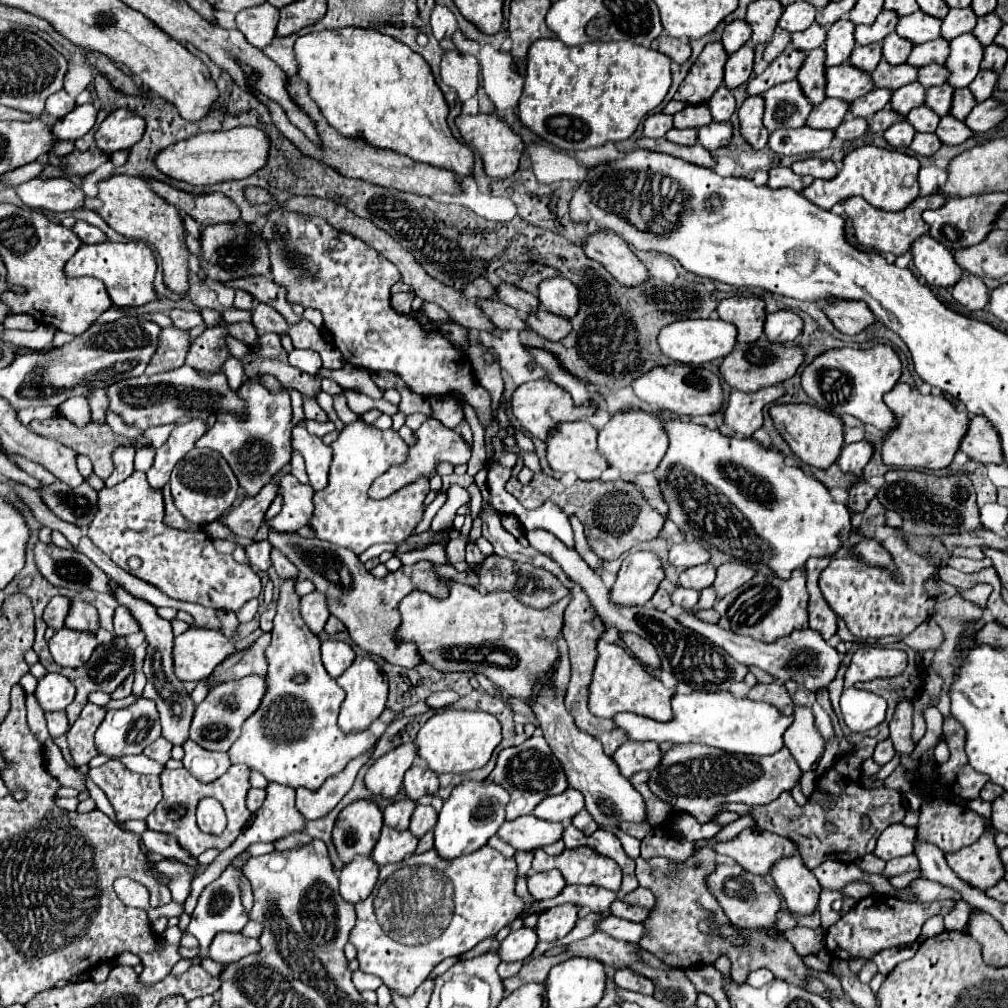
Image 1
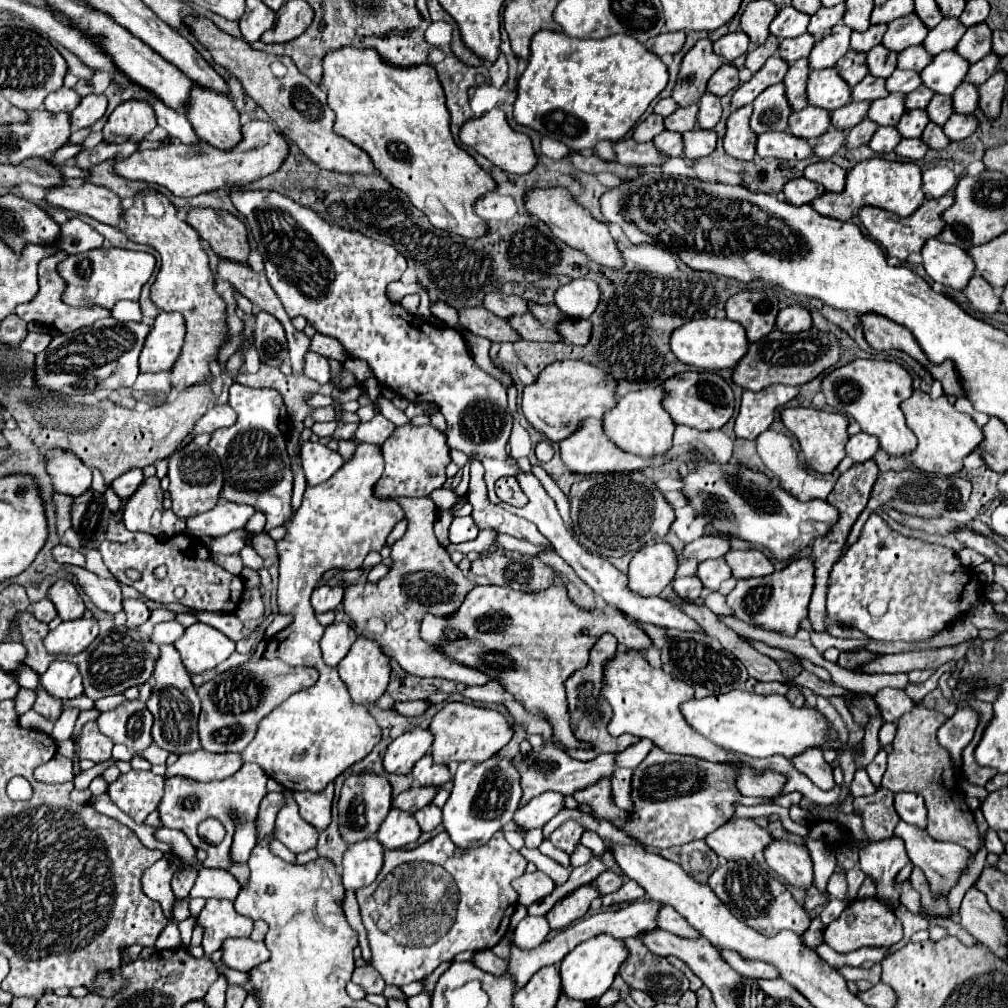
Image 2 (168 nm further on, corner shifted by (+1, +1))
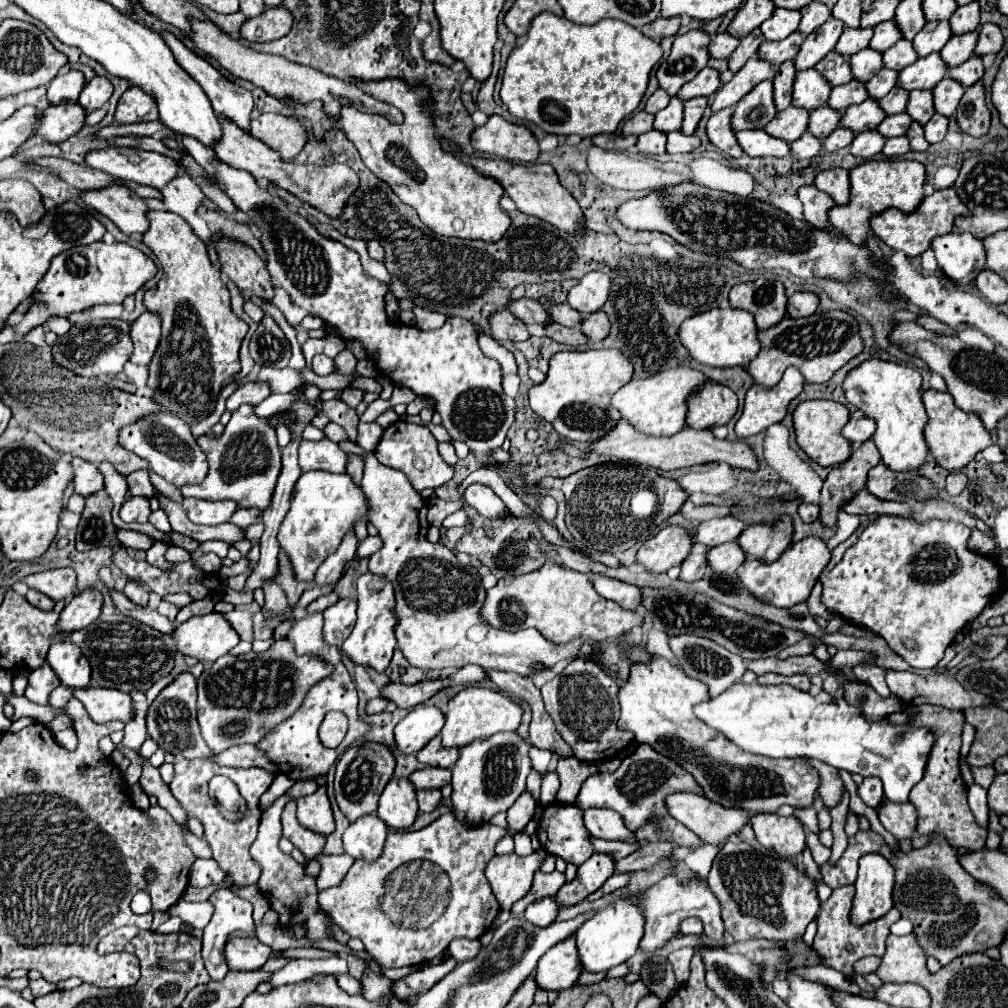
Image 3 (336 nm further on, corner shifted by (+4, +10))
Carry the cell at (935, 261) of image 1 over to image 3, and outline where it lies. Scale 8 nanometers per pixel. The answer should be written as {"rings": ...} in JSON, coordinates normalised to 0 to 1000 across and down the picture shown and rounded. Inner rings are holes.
{"rings":[[[938,232],[924,242],[932,266],[947,282],[963,282],[977,268],[977,246],[965,232]]]}

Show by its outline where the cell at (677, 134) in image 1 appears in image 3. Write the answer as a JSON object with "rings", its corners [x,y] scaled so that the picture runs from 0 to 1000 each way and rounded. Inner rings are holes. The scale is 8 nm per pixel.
{"rings":[[[644,129],[632,137],[630,145],[638,153],[658,153],[660,151],[660,139],[662,139],[660,133],[656,133],[652,129]]]}

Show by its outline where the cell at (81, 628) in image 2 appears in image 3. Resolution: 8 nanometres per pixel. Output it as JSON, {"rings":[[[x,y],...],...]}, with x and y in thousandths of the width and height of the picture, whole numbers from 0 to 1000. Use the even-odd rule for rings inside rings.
{"rings":[[[96,583],[80,585],[63,603],[61,613],[57,617],[57,623],[61,627],[80,625],[98,613],[100,601],[102,601],[102,589]]]}

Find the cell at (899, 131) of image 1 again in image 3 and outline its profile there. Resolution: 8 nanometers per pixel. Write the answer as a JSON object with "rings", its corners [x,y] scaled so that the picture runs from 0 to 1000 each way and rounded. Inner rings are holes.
{"rings":[[[866,129],[866,131],[854,131],[854,135],[848,135],[848,139],[844,141],[842,151],[846,155],[854,155],[854,157],[862,159],[862,157],[866,157],[868,153],[874,151],[876,141],[878,141],[878,137],[870,135],[870,129]]]}

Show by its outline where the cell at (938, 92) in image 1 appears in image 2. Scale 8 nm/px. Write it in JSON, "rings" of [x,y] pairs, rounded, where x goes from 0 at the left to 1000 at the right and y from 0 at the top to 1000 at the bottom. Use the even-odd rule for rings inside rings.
{"rings":[[[913,86],[913,88],[909,88],[909,90],[905,90],[905,92],[901,92],[899,94],[899,108],[919,108],[919,104],[921,104],[921,100],[927,96],[929,92],[925,90],[925,88],[921,88],[921,86]]]}

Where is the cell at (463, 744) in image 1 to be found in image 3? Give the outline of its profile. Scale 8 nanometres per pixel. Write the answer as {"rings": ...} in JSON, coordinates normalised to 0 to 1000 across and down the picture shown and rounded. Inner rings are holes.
{"rings":[[[465,681],[461,685],[457,685],[445,698],[441,704],[441,720],[438,724],[439,730],[439,740],[441,742],[459,742],[461,738],[473,734],[473,732],[481,732],[487,730],[491,726],[499,726],[499,724],[513,724],[517,718],[517,710],[519,710],[519,702],[517,698],[503,690],[501,687],[493,687],[489,683],[483,681]]]}

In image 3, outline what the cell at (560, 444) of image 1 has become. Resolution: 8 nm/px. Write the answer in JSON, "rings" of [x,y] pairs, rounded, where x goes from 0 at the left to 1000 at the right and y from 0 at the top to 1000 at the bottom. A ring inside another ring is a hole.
{"rings":[[[616,417],[612,421],[612,425],[608,425],[608,429],[604,429],[604,433],[600,433],[600,437],[592,437],[592,440],[584,440],[588,448],[592,450],[602,450],[602,452],[612,452],[618,456],[626,456],[638,462],[646,462],[658,468],[664,466],[672,466],[672,464],[684,464],[684,462],[691,462],[691,460],[703,460],[703,458],[719,458],[727,464],[735,464],[735,466],[745,466],[749,468],[753,464],[751,452],[747,448],[745,442],[741,442],[735,437],[713,437],[707,433],[705,427],[688,427],[688,425],[678,425],[676,429],[668,431],[668,433],[644,433],[638,431],[634,427],[628,425],[628,421],[624,421],[622,417]]]}

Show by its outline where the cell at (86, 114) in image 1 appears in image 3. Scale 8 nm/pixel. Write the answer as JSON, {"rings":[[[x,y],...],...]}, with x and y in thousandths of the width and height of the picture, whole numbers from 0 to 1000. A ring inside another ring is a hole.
{"rings":[[[94,75],[90,81],[84,83],[80,95],[78,95],[78,103],[90,111],[90,109],[96,109],[100,107],[112,93],[112,83],[102,77],[102,75]]]}

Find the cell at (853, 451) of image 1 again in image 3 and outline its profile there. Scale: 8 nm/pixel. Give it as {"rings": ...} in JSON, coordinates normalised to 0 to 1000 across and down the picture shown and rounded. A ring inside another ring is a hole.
{"rings":[[[862,413],[844,415],[836,425],[836,433],[846,440],[854,440],[858,435],[864,435],[866,429],[868,429],[868,417]]]}

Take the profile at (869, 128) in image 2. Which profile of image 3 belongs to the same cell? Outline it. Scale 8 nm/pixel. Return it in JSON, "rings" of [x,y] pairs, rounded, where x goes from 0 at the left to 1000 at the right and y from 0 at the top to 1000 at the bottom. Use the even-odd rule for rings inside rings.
{"rings":[[[830,125],[828,131],[824,131],[818,139],[816,139],[816,151],[828,151],[828,149],[834,149],[834,147],[840,147],[844,141],[846,141],[846,133],[844,131],[838,131],[838,127]]]}

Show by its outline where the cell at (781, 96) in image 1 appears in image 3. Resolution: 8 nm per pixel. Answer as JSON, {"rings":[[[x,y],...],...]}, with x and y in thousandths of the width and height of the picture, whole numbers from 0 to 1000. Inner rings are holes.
{"rings":[[[759,79],[729,103],[725,115],[727,129],[733,131],[757,127],[763,119],[767,119],[769,113],[771,109],[767,107],[767,81]]]}

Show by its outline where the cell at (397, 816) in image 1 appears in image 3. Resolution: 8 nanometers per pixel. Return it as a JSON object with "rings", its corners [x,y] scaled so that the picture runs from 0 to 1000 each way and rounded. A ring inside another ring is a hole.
{"rings":[[[422,762],[422,764],[410,766],[406,772],[410,774],[414,784],[438,782],[438,780],[447,776],[447,764],[441,764],[441,762]]]}

